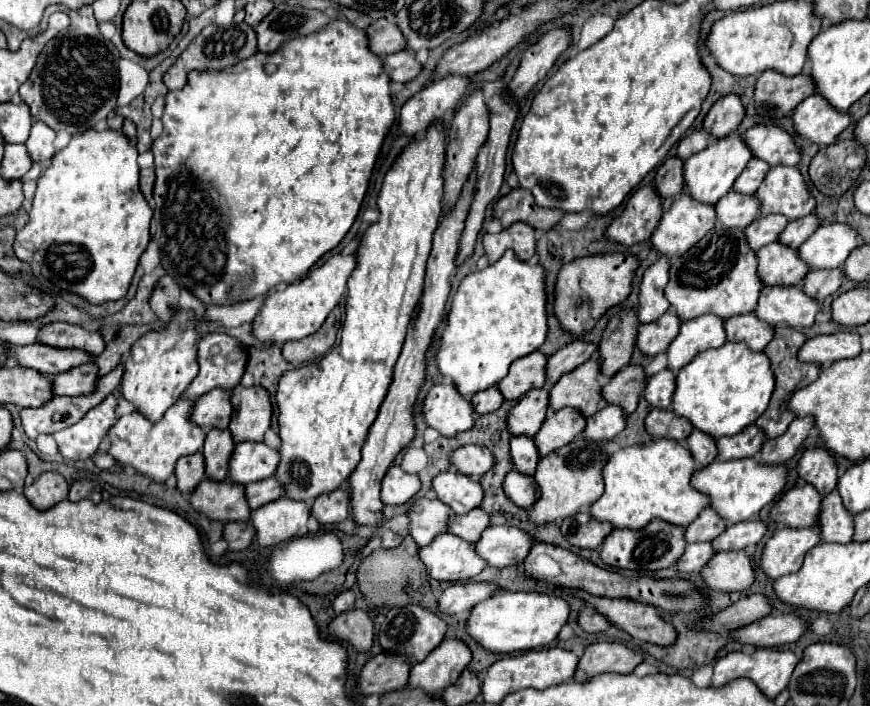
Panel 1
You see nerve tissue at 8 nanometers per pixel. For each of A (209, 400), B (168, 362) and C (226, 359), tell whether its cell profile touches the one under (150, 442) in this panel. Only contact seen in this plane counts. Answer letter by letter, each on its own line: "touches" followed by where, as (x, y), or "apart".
A: touches (195, 422)
B: touches (162, 415)
C: touches (188, 398)

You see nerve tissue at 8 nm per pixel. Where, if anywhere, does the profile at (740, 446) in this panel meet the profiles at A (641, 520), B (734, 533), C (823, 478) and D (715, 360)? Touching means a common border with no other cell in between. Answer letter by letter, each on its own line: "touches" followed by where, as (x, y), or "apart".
A: apart
B: apart
C: apart
D: touches (736, 433)

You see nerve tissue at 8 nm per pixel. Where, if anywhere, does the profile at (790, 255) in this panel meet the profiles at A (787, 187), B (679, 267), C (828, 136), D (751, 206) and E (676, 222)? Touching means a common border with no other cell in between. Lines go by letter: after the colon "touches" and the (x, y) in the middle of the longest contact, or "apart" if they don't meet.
A: apart
B: touches (757, 269)
C: apart
D: apart
E: apart

